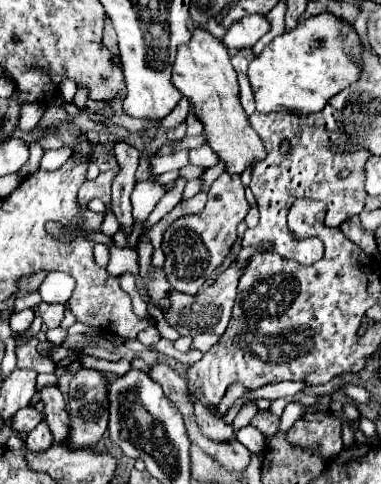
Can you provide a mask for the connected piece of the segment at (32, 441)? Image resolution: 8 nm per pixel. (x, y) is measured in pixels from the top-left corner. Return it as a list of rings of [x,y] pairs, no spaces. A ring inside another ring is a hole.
[[[41,421],[29,435],[27,435],[27,447],[33,449],[33,451],[39,451],[39,449],[45,449],[53,443],[53,437],[51,437],[51,431],[47,429],[47,423]]]

